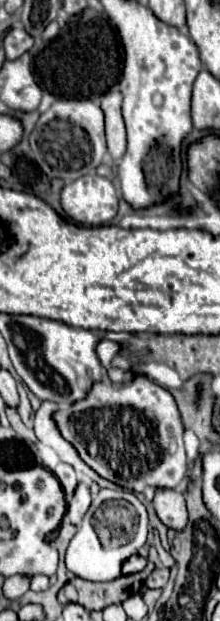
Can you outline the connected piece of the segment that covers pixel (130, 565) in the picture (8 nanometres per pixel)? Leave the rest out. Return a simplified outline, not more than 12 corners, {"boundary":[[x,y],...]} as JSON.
{"boundary":[[135,555],[123,563],[123,575],[139,573],[145,559]]}

